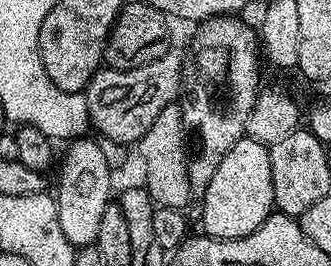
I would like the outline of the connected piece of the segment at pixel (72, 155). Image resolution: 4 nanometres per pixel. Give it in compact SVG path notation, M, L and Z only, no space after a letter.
M76 139L68 145L69 153L61 168L61 185L55 191L59 224L63 226L63 234L67 234L67 242L71 242L76 249L96 245L99 222L103 222L103 212L111 202L109 194L114 191L109 161L104 156L101 144L85 139Z

